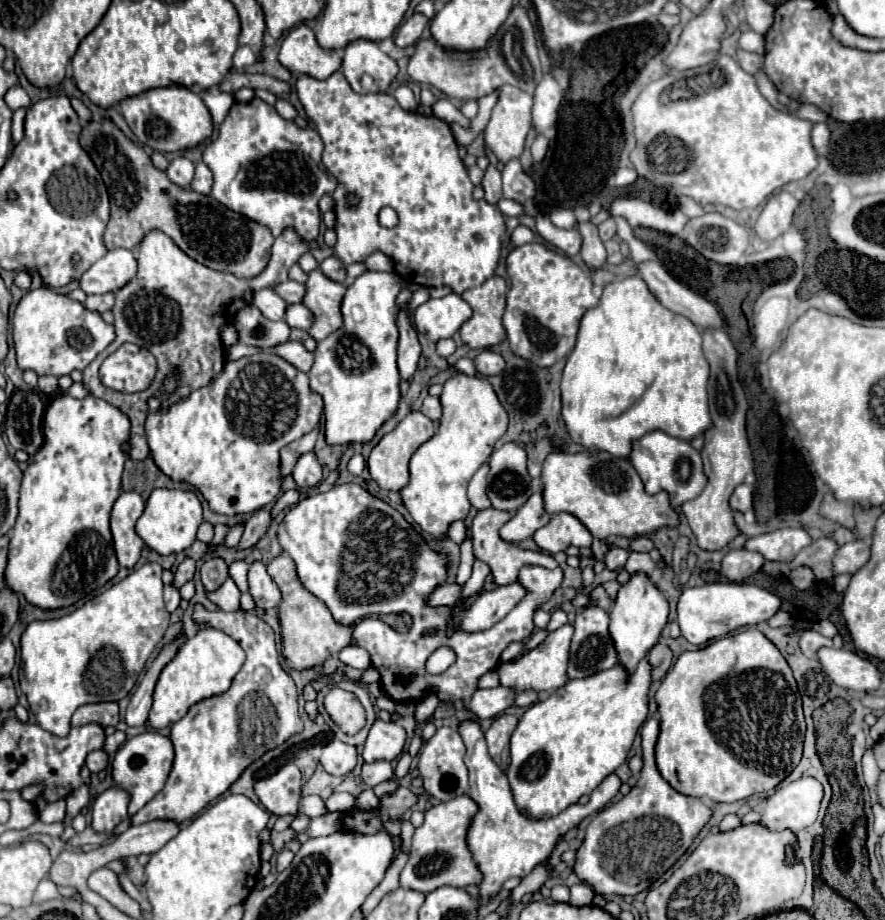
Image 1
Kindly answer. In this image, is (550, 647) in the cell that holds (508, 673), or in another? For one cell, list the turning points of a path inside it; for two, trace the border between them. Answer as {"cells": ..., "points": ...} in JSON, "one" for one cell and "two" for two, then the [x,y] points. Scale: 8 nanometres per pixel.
{"cells":"one","points":[[527,677],[550,662]]}

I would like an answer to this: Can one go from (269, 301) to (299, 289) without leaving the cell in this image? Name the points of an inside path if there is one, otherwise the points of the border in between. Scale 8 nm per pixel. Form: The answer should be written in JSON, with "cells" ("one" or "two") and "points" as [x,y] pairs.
{"cells":"two","points":[[274,288],[275,292],[279,294],[280,297],[283,297],[284,301],[287,301],[290,305]]}

